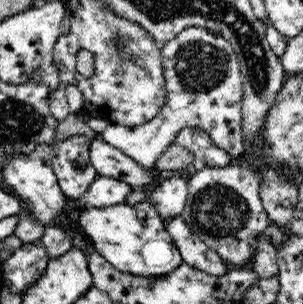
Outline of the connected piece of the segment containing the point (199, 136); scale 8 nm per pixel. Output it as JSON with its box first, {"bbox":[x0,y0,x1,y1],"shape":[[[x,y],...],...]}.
{"bbox":[176,127,233,168],"shape":[[[183,127],[176,136],[176,142],[195,155],[199,166],[221,168],[229,164],[233,157],[215,145],[209,134],[195,127]]]}

